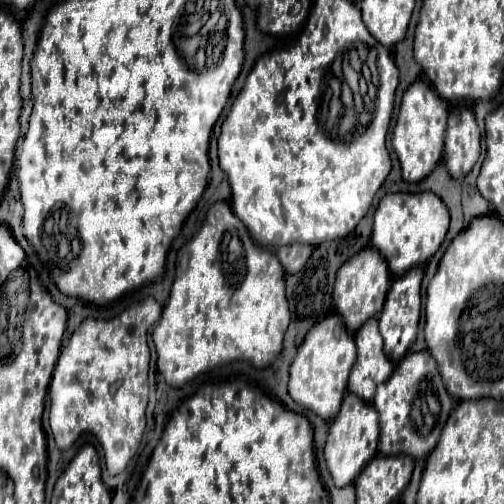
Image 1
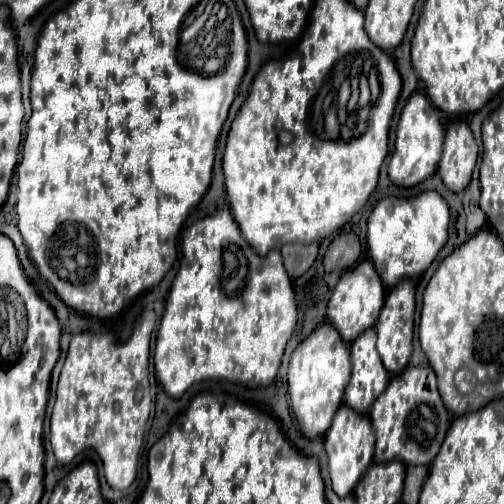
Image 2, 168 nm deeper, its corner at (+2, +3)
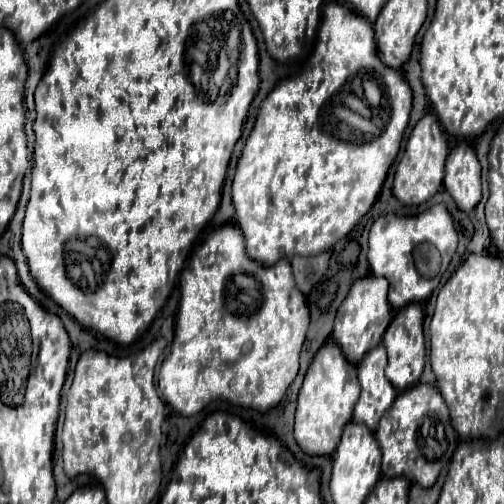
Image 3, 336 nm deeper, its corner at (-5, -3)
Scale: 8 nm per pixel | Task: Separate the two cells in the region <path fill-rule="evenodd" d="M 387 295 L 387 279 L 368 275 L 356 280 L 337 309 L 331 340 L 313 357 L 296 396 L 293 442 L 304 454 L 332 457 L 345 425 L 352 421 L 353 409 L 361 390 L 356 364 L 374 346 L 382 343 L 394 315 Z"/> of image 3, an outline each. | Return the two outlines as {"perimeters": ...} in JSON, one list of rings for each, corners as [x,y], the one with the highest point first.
{"perimeters":[[[[368,275],[360,278],[351,286],[347,297],[337,309],[332,327],[331,340],[339,346],[347,361],[356,365],[363,360],[363,357],[382,343],[382,338],[387,331],[387,327],[392,322],[394,309],[387,299],[388,283],[383,277]]],[[[330,340],[317,351],[304,378],[296,396],[293,442],[308,456],[332,457],[345,425],[352,421],[353,409],[360,397],[356,365],[350,364],[339,346]]]]}

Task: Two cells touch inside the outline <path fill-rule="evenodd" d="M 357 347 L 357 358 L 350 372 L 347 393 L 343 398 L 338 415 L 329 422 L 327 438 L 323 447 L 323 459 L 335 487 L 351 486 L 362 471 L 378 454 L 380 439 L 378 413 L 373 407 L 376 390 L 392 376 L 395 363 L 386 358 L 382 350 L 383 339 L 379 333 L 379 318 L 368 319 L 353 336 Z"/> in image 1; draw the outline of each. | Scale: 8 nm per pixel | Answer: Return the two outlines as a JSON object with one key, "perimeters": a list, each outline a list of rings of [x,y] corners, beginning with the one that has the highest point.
{"perimeters":[[[[378,317],[368,319],[353,338],[357,358],[349,375],[347,392],[362,399],[363,403],[373,404],[377,388],[392,376],[395,363],[391,363],[382,350]]],[[[345,393],[338,415],[329,422],[323,447],[323,459],[335,487],[344,488],[353,484],[362,468],[378,454],[379,439],[378,413],[373,404],[363,403],[356,395]]]]}

